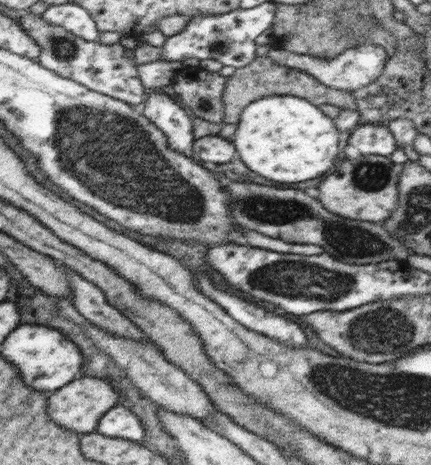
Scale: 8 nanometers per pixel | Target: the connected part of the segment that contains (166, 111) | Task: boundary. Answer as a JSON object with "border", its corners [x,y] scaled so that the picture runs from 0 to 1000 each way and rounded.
{"border":[[[346,196],[339,202],[336,237],[329,241],[387,295],[387,310],[408,325],[450,342],[459,355],[478,355],[448,329],[448,277],[432,239],[387,202]]]}

